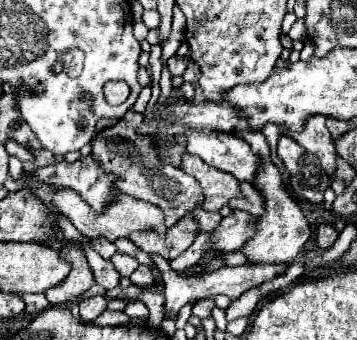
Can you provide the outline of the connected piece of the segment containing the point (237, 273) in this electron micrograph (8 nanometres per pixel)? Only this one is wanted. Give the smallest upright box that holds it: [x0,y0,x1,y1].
[150,254,290,312]

